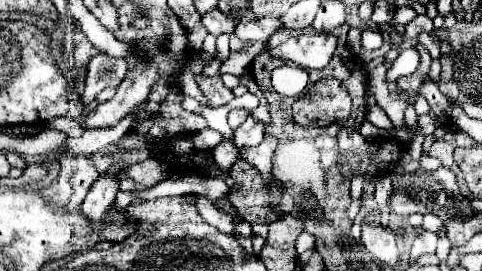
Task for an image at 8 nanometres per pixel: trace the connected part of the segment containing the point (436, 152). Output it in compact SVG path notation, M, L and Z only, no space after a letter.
M441 137L441 139L437 139L437 141L431 145L429 155L431 155L431 157L441 159L441 163L443 163L445 167L449 167L449 169L453 169L453 171L455 171L453 151L455 151L455 145L453 145L453 143L449 143L447 139L443 139L443 137Z

